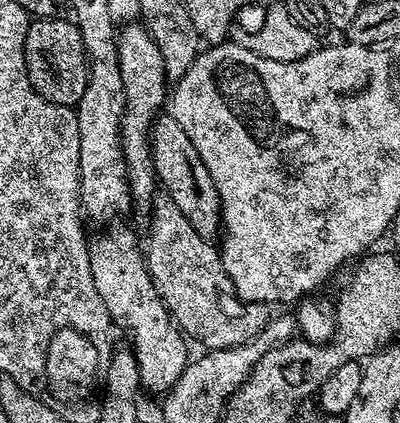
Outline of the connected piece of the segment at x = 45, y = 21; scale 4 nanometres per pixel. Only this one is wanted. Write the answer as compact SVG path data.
M37 18L32 21L25 39L25 65L31 86L47 102L76 106L87 90L89 60L83 50L83 38L72 19Z

